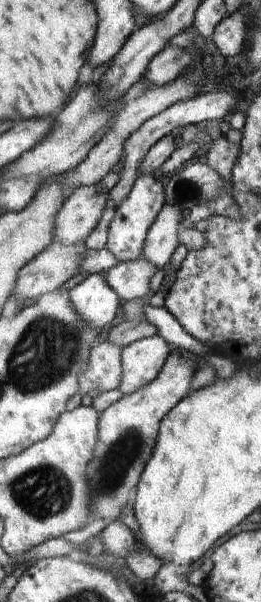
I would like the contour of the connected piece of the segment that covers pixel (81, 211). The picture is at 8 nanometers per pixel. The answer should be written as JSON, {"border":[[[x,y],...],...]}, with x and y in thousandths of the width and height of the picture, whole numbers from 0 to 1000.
{"border":[[[383,307],[307,309],[264,319],[261,324],[211,360],[207,397],[253,407],[276,407],[291,402],[322,404],[333,390],[387,365],[410,331],[421,326],[410,316],[387,314]]]}

